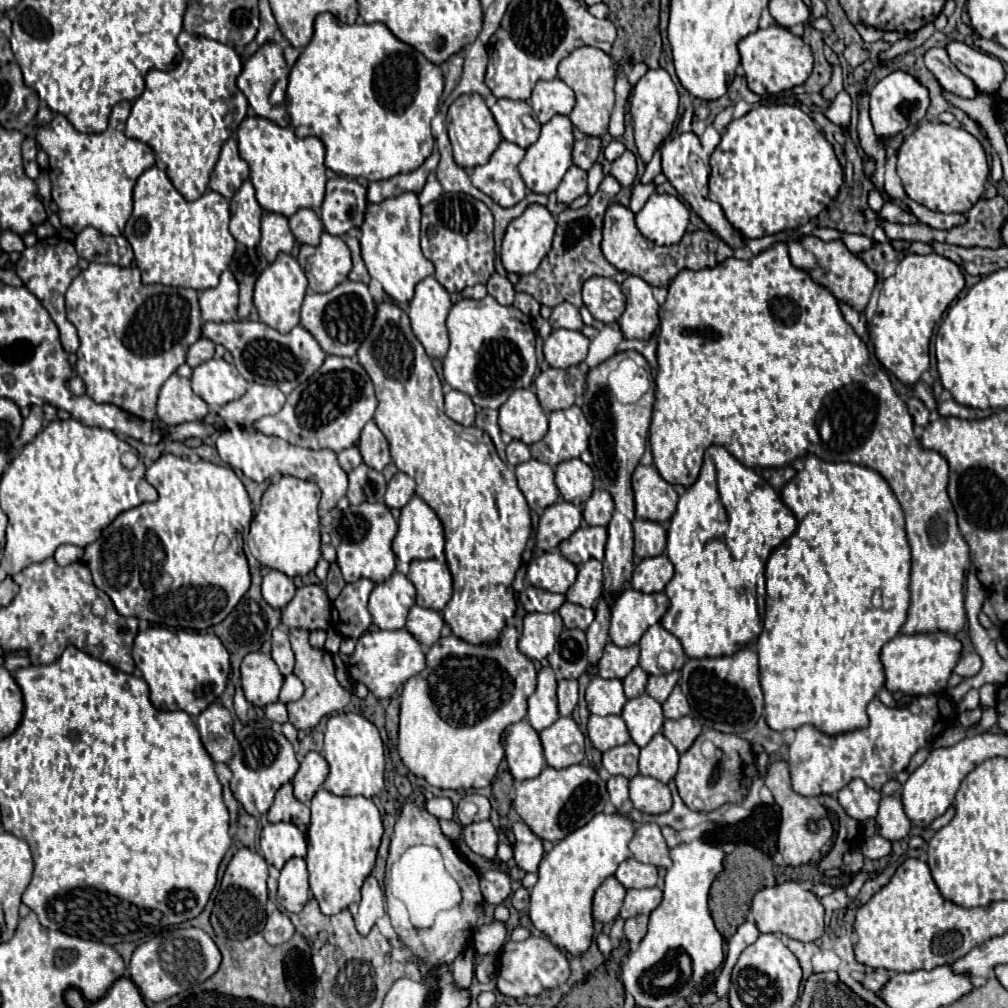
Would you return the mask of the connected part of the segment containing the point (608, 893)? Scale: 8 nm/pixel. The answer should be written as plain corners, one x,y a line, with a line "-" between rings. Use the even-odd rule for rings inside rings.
607,877
595,893
593,919
601,921
601,923
615,921
615,917
619,915
619,909
623,905
625,893
627,893
627,889
621,887
621,883
617,883
615,877

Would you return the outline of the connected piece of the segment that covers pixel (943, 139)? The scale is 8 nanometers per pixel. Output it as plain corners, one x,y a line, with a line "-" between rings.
921,123
897,151
897,175
907,195
941,213
967,213
983,195
989,165
981,143
961,127
945,123

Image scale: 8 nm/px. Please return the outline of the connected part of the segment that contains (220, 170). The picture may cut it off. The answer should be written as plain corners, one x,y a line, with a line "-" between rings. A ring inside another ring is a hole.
231,137
221,149
219,161
211,173
209,189
221,193
225,199
233,199
245,179
249,179
249,165
239,157
237,141

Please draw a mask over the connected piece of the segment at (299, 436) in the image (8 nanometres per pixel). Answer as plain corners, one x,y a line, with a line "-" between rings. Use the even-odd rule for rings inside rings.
329,355
325,359
325,363
307,379
307,383
297,385
289,395
287,395
287,403
283,405
283,409
277,415
269,415
259,419
257,423
253,423
249,429
257,429
263,431
265,435
277,435
285,441
289,441
291,445
297,447
307,447
307,449
331,449
335,453
349,449
353,445
357,445
361,429
365,427
367,421
373,419
373,413
377,409
377,397
373,391
373,381
369,379
367,371
361,367
361,363
357,363
357,359
349,359
349,357
337,357
337,355

